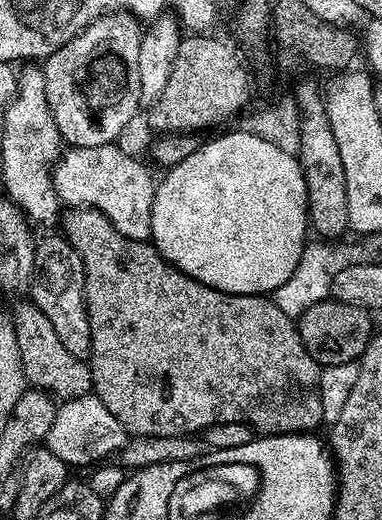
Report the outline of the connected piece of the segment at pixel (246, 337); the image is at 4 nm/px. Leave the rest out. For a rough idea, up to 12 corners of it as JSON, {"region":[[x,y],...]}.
{"region":[[100,209],[91,388],[136,437],[323,421],[270,296],[217,291]]}

